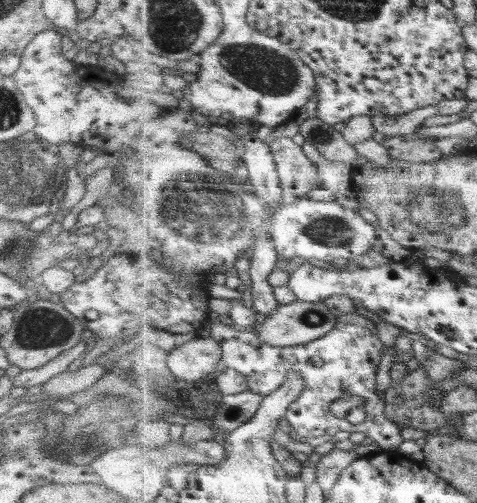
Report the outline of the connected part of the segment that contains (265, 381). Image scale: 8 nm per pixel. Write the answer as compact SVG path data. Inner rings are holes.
M358 312L339 318L337 327L331 333L305 345L289 347L273 347L265 345L252 329L237 330L235 327L218 322L208 334L215 337L223 350L223 361L229 368L237 368L247 374L250 390L267 397L279 390L291 372L301 372L305 378L305 392L301 398L291 404L287 416L292 432L291 439L297 442L307 442L319 436L335 435L339 431L349 433L365 433L375 443L379 443L384 452L398 452L403 446L403 436L399 424L389 421L385 414L387 394L378 394L376 390L377 370L381 364L382 355L387 347L377 335L377 326ZM361 396L367 400L363 410L367 413L366 420L359 425L351 424L347 418L338 417L332 410L332 405L341 398Z

